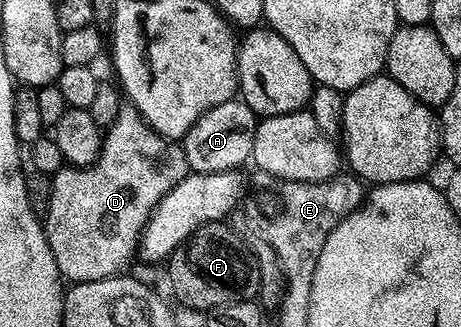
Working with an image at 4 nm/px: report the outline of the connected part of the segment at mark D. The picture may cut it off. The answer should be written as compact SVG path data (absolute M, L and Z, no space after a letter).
M128 105L123 108L120 117L117 118L116 123L107 128L104 135L104 148L100 151L100 156L88 167L73 167L65 165L52 176L52 192L50 193L50 201L46 205L48 216L43 216L42 222L44 225L44 232L48 238L50 249L54 253L54 261L58 265L60 274L64 276L69 284L85 283L86 281L102 281L108 279L112 275L121 274L125 270L124 267L132 259L132 254L135 256L138 251L138 244L141 235L144 233L144 226L148 224L148 218L152 215L152 210L157 207L162 201L162 197L166 197L174 189L174 185L178 185L190 173L188 162L186 161L186 153L183 146L179 142L171 139L164 139L157 133L156 130L144 121L136 112L136 108Z

